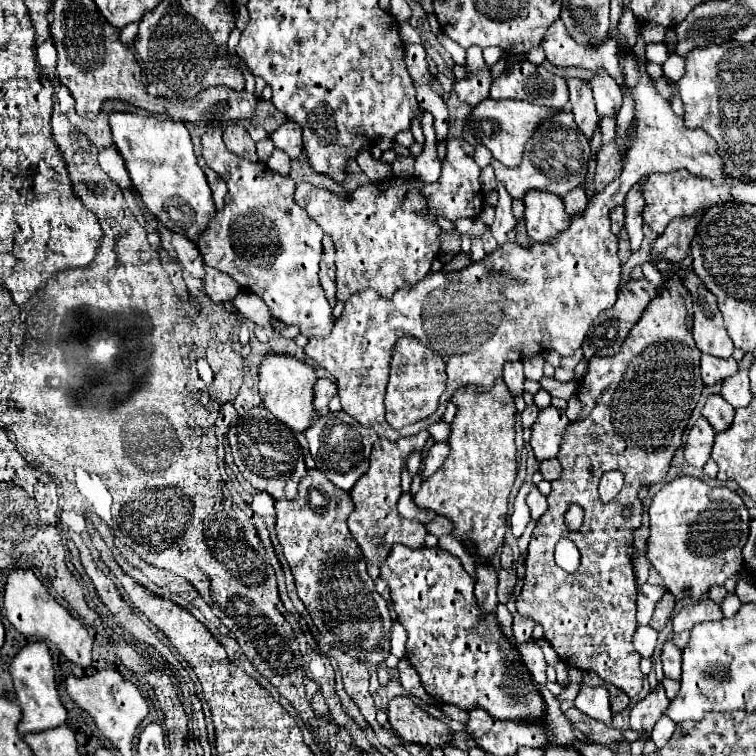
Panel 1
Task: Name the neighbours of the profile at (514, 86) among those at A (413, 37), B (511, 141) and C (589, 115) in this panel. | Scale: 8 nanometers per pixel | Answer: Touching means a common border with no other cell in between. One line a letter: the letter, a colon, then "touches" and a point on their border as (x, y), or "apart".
A: apart
B: touches (524, 100)
C: touches (568, 93)

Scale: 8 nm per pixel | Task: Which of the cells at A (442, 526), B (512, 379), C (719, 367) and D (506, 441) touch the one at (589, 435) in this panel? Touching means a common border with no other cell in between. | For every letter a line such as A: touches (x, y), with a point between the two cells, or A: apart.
A: apart
B: apart
C: touches (700, 370)
D: apart

